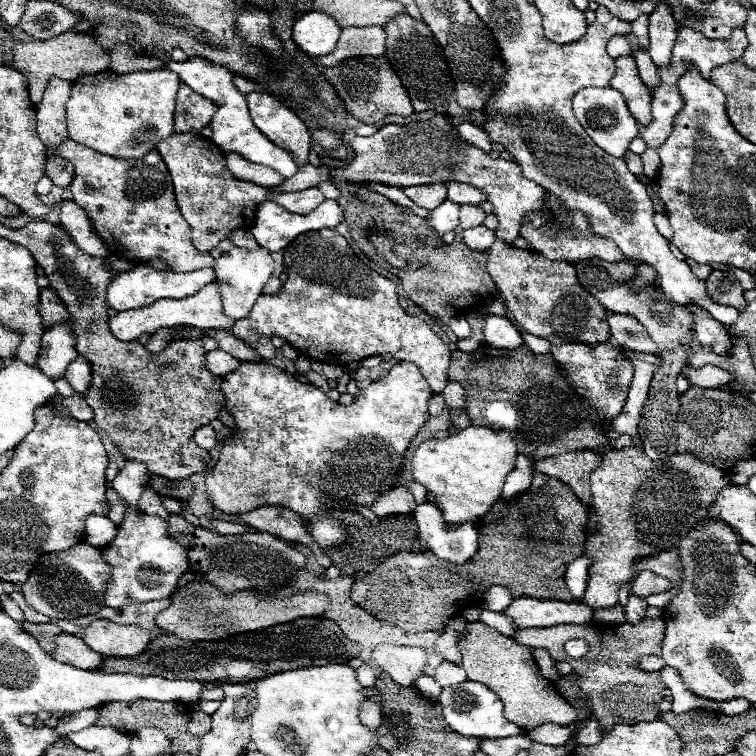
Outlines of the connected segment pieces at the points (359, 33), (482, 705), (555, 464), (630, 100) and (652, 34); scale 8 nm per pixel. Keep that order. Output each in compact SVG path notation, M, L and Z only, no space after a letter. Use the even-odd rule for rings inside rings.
M367 26L367 28L345 28L341 32L339 44L331 54L325 54L319 58L323 66L335 66L341 60L353 58L353 56L383 56L385 46L385 30L379 26Z
M465 680L461 684L447 686L447 688L443 688L439 702L443 704L445 722L463 736L475 736L475 738L483 740L483 738L507 738L507 736L521 734L521 728L517 728L517 724L505 720L503 704L501 704L499 696L489 692L489 688L485 688L485 684L481 684L481 682Z
M583 450L583 452L551 456L547 460L535 462L533 468L537 472L563 480L567 486L573 488L573 492L579 496L579 500L588 505L592 500L592 493L589 490L589 474L593 468L599 466L599 462L601 462L599 454Z
M619 56L615 60L617 72L611 78L611 86L619 90L639 124L651 122L651 96L647 86L641 82L633 56Z
M659 2L657 10L649 16L649 40L651 40L649 56L653 58L657 68L669 66L675 36L677 36L677 24L671 16L671 10L667 8L667 4Z

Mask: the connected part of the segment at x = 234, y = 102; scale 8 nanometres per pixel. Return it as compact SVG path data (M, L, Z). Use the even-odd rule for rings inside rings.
M189 58L187 62L173 62L171 60L167 66L181 78L181 82L185 82L197 94L201 94L201 96L209 98L213 104L217 104L217 112L211 120L211 130L213 130L211 140L223 152L237 152L237 154L245 156L245 160L249 160L249 162L263 164L263 166L269 166L269 168L277 170L283 178L295 176L297 166L295 166L293 158L285 150L281 150L273 142L269 142L267 136L263 132L259 132L259 128L253 124L247 102L245 102L245 96L231 82L231 78L233 78L231 70L227 70L225 66L211 64L203 58Z

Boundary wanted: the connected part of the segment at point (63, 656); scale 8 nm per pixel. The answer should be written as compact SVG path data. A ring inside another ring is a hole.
M59 634L57 636L57 648L53 652L53 658L63 662L63 664L71 664L75 668L83 668L83 670L99 670L101 668L101 654L93 652L79 636L73 634Z

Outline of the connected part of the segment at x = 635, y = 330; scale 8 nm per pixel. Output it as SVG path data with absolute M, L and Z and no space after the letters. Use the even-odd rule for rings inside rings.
M607 314L607 322L611 328L611 336L613 340L625 348L625 350L633 350L633 352L647 352L647 354L659 354L657 344L649 338L649 334L645 332L645 328L637 322L637 318L633 316L625 316L625 314Z

